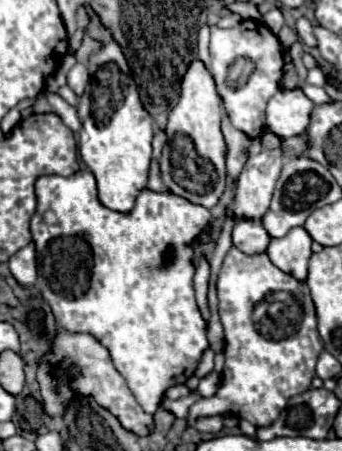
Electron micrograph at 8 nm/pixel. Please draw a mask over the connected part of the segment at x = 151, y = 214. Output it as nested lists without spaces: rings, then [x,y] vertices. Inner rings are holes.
[[[80,170],[72,176],[40,176],[36,180],[36,198],[38,198],[38,206],[36,206],[36,214],[30,222],[30,230],[32,230],[32,238],[34,238],[34,244],[36,244],[36,252],[38,252],[38,282],[36,286],[40,288],[44,300],[50,304],[52,308],[52,314],[56,316],[58,324],[62,324],[62,328],[66,332],[82,332],[82,334],[90,334],[94,336],[108,352],[110,352],[110,358],[116,366],[116,370],[126,378],[128,382],[128,388],[132,390],[132,394],[136,396],[138,404],[142,406],[142,410],[150,416],[156,414],[162,398],[164,398],[164,392],[170,388],[170,386],[176,386],[176,384],[184,384],[196,370],[204,350],[210,348],[208,340],[206,340],[206,330],[208,330],[208,324],[206,320],[202,318],[200,314],[200,308],[196,304],[196,298],[194,298],[194,244],[196,244],[196,236],[200,236],[210,220],[210,212],[200,206],[200,204],[194,204],[182,196],[176,196],[172,192],[152,192],[148,188],[144,188],[138,198],[136,198],[136,206],[128,212],[128,214],[122,214],[122,212],[114,212],[110,208],[106,208],[104,204],[100,204],[98,200],[98,188],[96,188],[96,178],[90,170]],[[46,212],[52,212],[56,216],[56,220],[52,224],[48,224],[44,220],[44,214]]]

